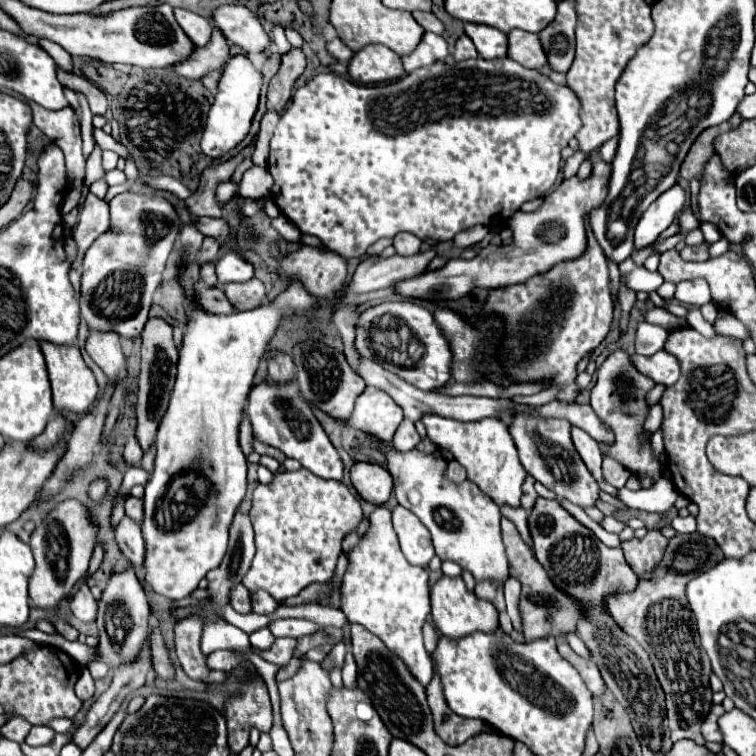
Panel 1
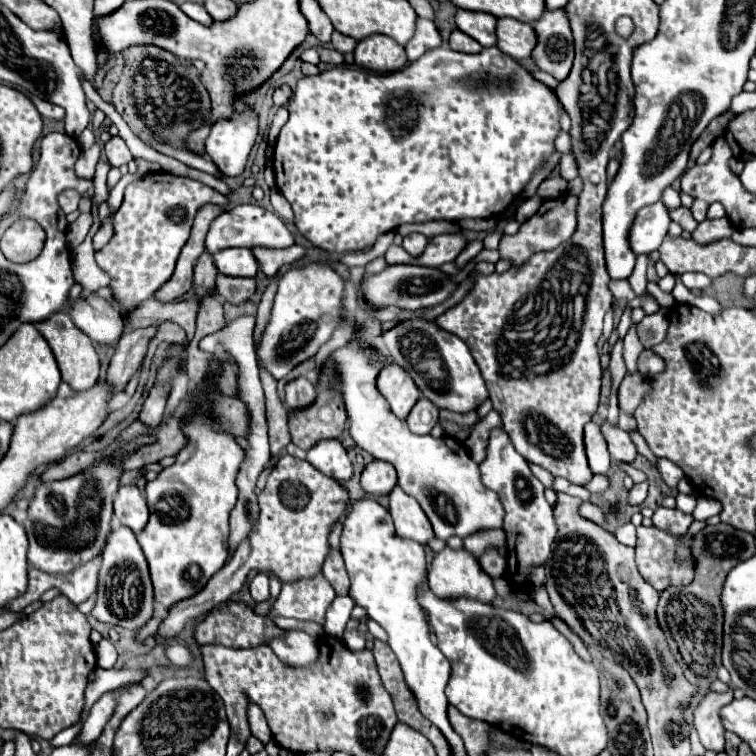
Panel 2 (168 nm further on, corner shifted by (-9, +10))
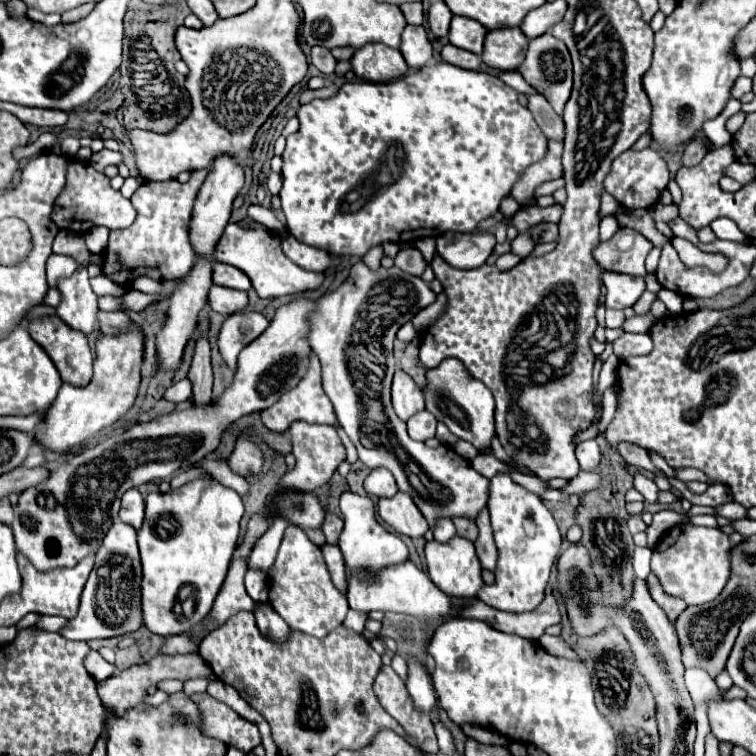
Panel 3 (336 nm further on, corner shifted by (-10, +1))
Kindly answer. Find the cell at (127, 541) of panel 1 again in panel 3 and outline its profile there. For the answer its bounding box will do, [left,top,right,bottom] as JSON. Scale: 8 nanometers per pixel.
[119,489,145,529]

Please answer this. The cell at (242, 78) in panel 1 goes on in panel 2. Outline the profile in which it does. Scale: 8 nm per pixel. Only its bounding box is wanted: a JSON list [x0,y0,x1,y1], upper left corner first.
[206,108,258,178]

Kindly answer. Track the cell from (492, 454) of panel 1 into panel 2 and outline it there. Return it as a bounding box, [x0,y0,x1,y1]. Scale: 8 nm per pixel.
[480,428,556,590]

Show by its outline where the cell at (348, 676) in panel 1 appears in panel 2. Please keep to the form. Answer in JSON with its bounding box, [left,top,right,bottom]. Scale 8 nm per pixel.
[342,629,366,651]

